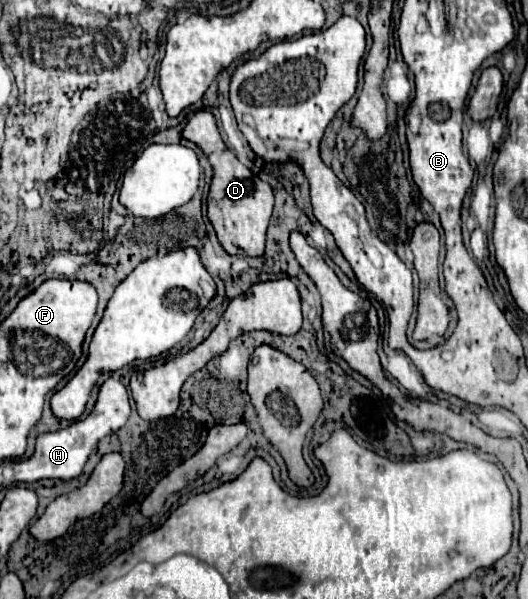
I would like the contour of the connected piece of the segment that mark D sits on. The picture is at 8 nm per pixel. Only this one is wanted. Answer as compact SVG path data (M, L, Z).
M197 111L187 123L183 137L197 143L203 153L209 157L209 163L215 169L215 177L211 181L209 197L207 197L207 213L219 237L219 243L229 255L249 255L261 257L265 253L265 237L267 225L273 211L273 189L269 183L261 181L255 173L251 173L235 155L229 151L219 135L217 119L209 111Z

